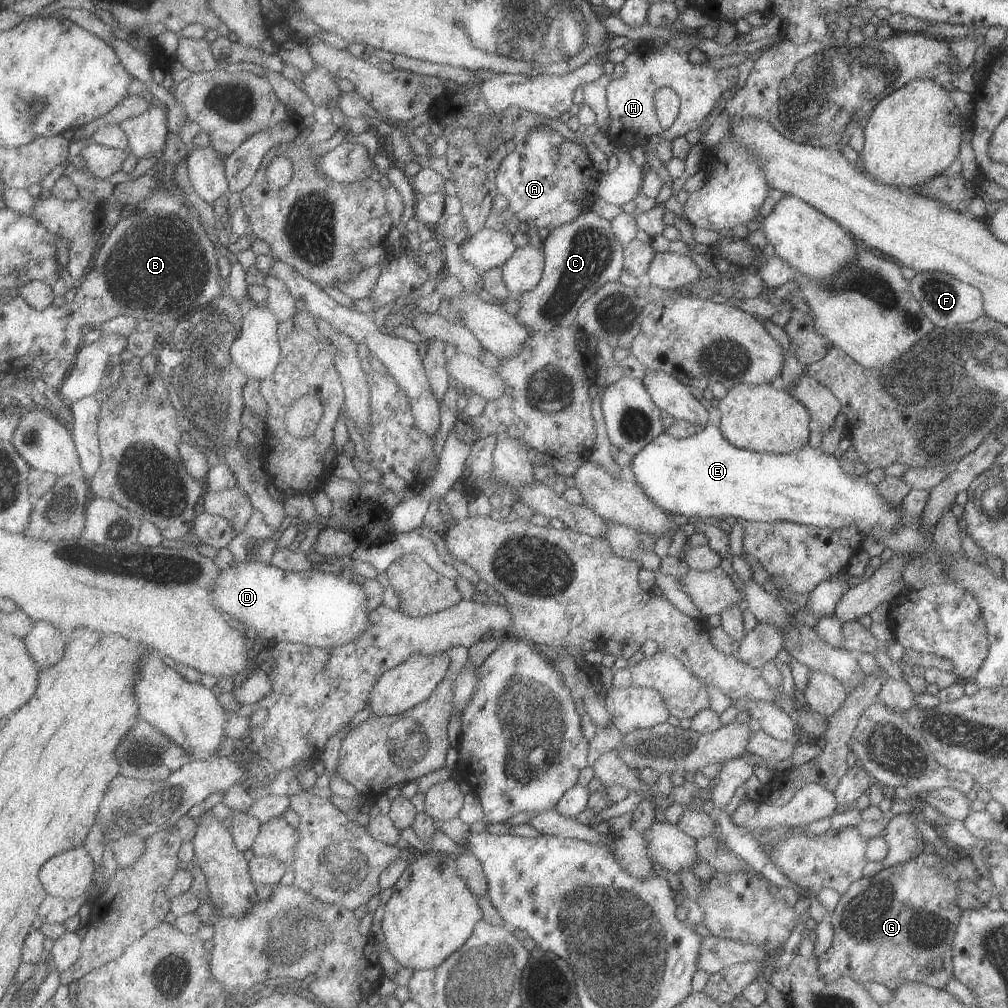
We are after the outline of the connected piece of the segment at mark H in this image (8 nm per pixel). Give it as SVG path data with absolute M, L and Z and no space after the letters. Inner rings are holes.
M686 39L667 42L660 48L649 47L639 50L631 47L623 61L626 73L622 78L612 78L607 86L607 105L612 120L609 140L615 146L630 148L644 145L654 134L670 140L685 136L689 131L700 127L706 116L714 109L716 100L725 90L736 86L738 66L716 70L708 63L712 52L709 48L708 57L703 64L694 65L690 62L689 54L698 43L697 40ZM662 86L674 90L681 100L679 114L665 134L658 121L654 103L654 92Z

